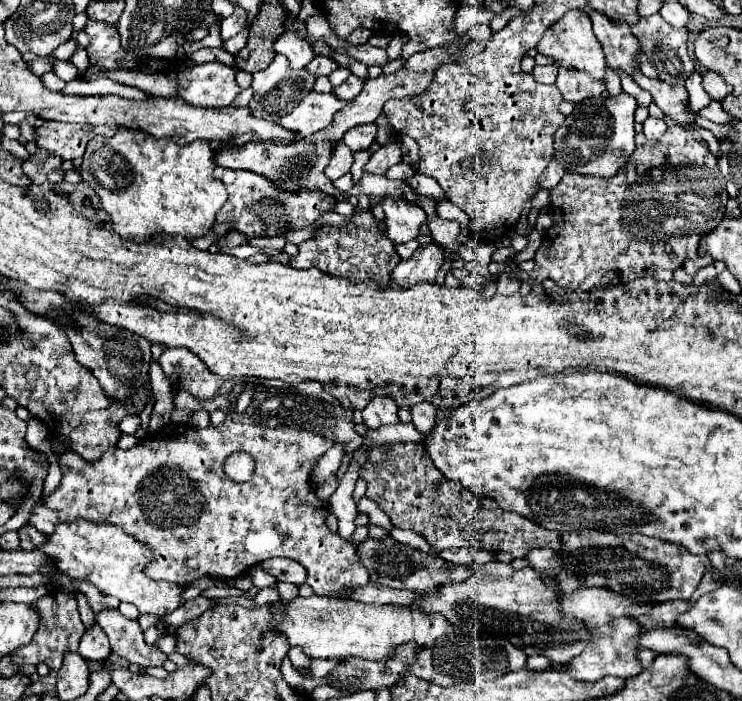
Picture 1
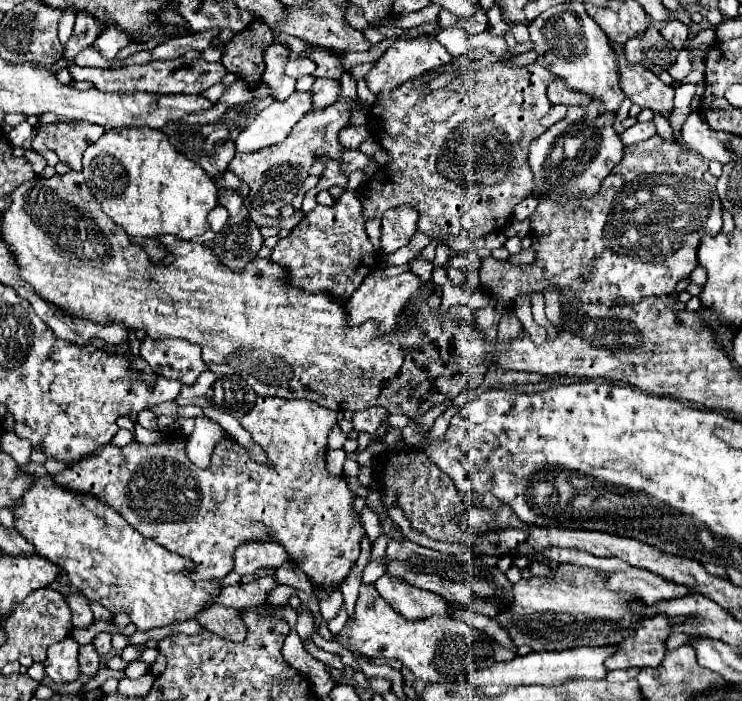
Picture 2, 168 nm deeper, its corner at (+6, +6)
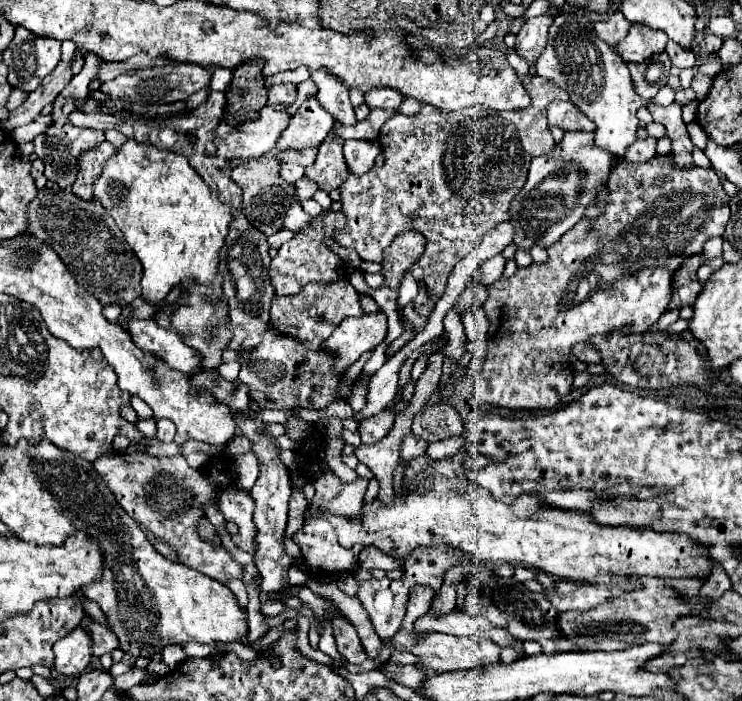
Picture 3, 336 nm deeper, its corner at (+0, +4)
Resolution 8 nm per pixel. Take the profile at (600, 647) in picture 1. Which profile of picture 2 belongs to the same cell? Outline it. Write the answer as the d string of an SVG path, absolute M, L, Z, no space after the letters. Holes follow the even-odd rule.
M664 615L644 617L634 623L634 633L616 645L612 657L608 657L608 671L630 669L630 667L656 667L666 649L664 641L670 635L672 621Z

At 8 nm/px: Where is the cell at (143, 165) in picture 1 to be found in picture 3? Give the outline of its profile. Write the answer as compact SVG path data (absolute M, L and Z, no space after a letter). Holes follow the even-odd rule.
M128 139L120 147L118 155L108 159L102 175L94 183L94 193L102 207L112 215L124 233L126 243L142 263L142 299L158 309L164 309L164 301L174 287L178 287L180 293L188 293L188 297L180 297L172 303L172 327L180 333L182 341L188 347L194 347L194 351L202 355L202 371L218 369L224 363L222 351L232 339L228 303L224 299L222 285L216 283L218 251L224 245L224 237L228 235L228 225L232 219L230 207L222 205L218 193L210 191L202 177L190 167L186 157L170 151L160 151L148 143L136 143L134 139ZM212 297L218 299L216 305L208 303Z

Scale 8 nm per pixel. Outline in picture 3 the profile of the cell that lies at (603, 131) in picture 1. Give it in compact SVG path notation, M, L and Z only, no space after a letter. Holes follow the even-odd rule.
M564 133L564 139L552 153L536 157L530 165L528 179L510 207L510 223L514 227L514 245L532 249L534 245L548 249L584 215L590 199L596 197L596 183L606 181L614 159L594 145L594 133Z

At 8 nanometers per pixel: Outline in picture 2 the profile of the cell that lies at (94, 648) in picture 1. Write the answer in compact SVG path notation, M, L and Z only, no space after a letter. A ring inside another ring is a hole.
M92 643L80 645L80 673L94 677L98 671L98 665L100 665L100 655L96 653L94 645Z

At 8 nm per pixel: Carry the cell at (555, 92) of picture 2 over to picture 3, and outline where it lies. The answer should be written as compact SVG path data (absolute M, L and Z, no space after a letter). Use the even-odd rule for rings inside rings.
M552 101L548 105L548 123L564 131L594 131L594 123L570 101Z

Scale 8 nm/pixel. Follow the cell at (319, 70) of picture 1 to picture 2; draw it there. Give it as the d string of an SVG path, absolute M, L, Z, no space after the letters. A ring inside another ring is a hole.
M292 57L290 61L288 61L288 65L286 65L286 73L290 75L290 77L294 77L294 79L298 79L298 77L302 77L302 75L310 75L310 73L314 73L316 71L316 63L312 61L312 59L308 59L308 57Z

